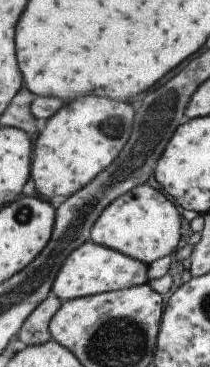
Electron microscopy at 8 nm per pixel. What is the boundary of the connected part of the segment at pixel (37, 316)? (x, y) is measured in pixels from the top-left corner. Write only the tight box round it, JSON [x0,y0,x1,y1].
[17,292,61,346]

